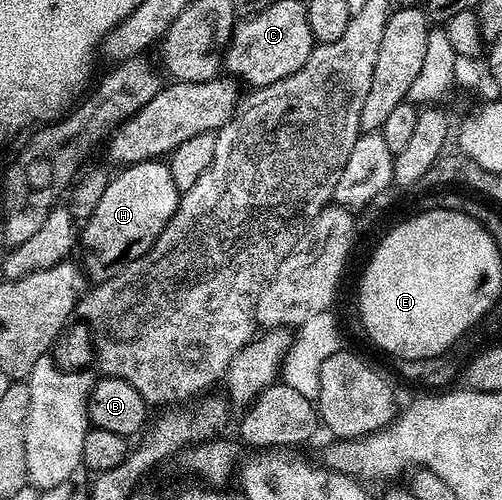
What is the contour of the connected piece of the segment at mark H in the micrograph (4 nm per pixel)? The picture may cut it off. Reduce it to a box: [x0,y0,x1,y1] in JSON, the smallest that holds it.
[79,161,179,283]

